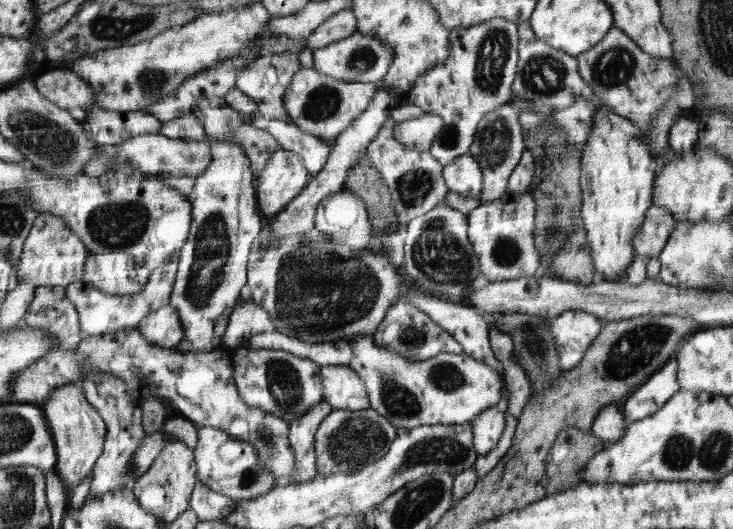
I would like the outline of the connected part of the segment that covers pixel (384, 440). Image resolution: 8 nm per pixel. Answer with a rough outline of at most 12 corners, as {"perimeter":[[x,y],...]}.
{"perimeter":[[372,408],[332,410],[315,434],[319,476],[384,457],[397,428]]}

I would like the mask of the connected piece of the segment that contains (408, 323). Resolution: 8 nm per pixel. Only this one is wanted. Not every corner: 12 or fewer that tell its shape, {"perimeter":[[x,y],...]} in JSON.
{"perimeter":[[400,296],[373,334],[414,362],[462,345]]}

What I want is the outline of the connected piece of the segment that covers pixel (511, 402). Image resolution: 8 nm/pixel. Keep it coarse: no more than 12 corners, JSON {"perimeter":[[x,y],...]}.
{"perimeter":[[513,360],[503,364],[510,398],[507,411],[518,420],[531,398],[529,379]]}

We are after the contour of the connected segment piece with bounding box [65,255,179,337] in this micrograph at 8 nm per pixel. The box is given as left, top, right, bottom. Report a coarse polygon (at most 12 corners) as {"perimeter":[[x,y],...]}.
{"perimeter":[[178,255],[143,291],[108,295],[85,281],[66,289],[91,337],[136,329],[169,305]]}

